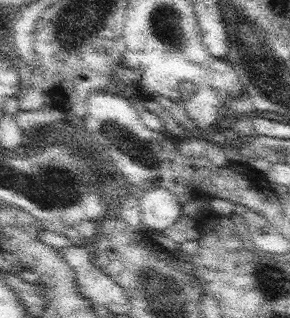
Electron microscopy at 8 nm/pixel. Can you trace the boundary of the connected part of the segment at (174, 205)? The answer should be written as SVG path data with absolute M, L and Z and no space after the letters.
M154 186L141 197L139 205L142 216L146 226L150 226L152 230L166 231L178 218L181 218L182 206L171 193L168 192L168 188Z

